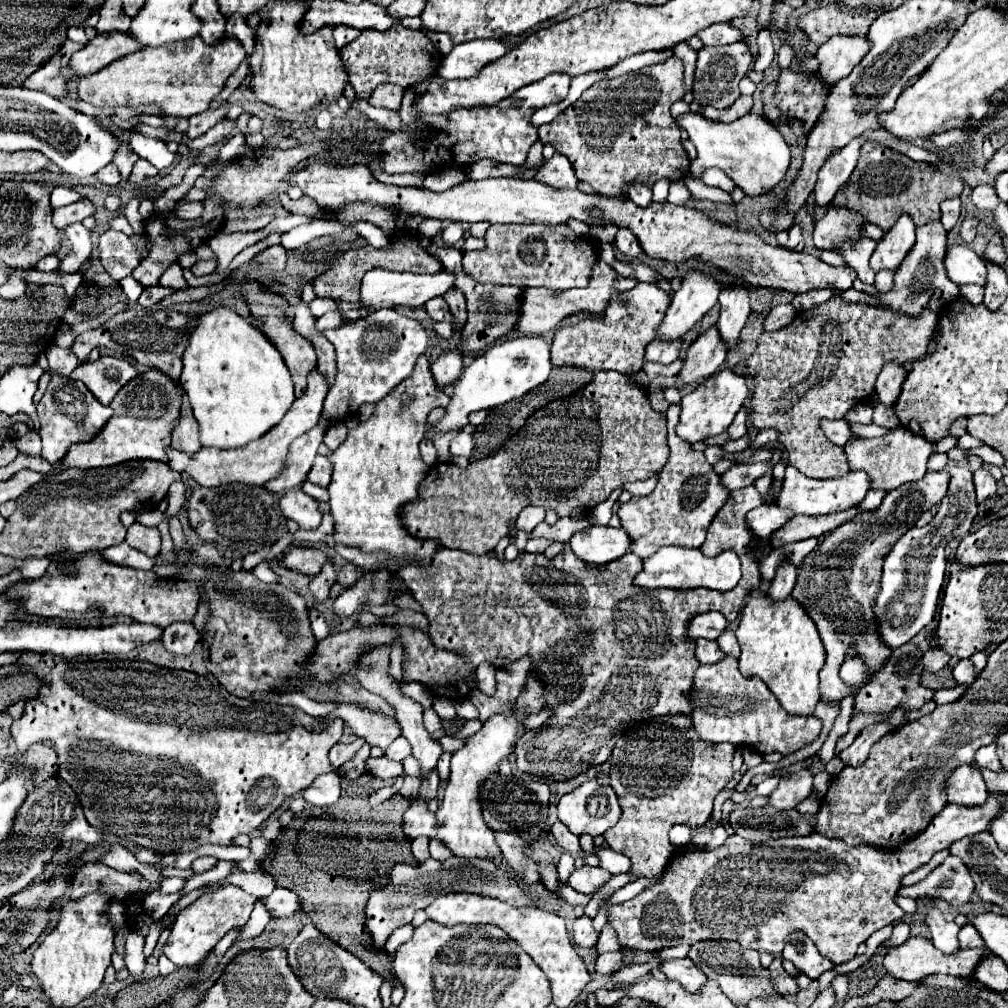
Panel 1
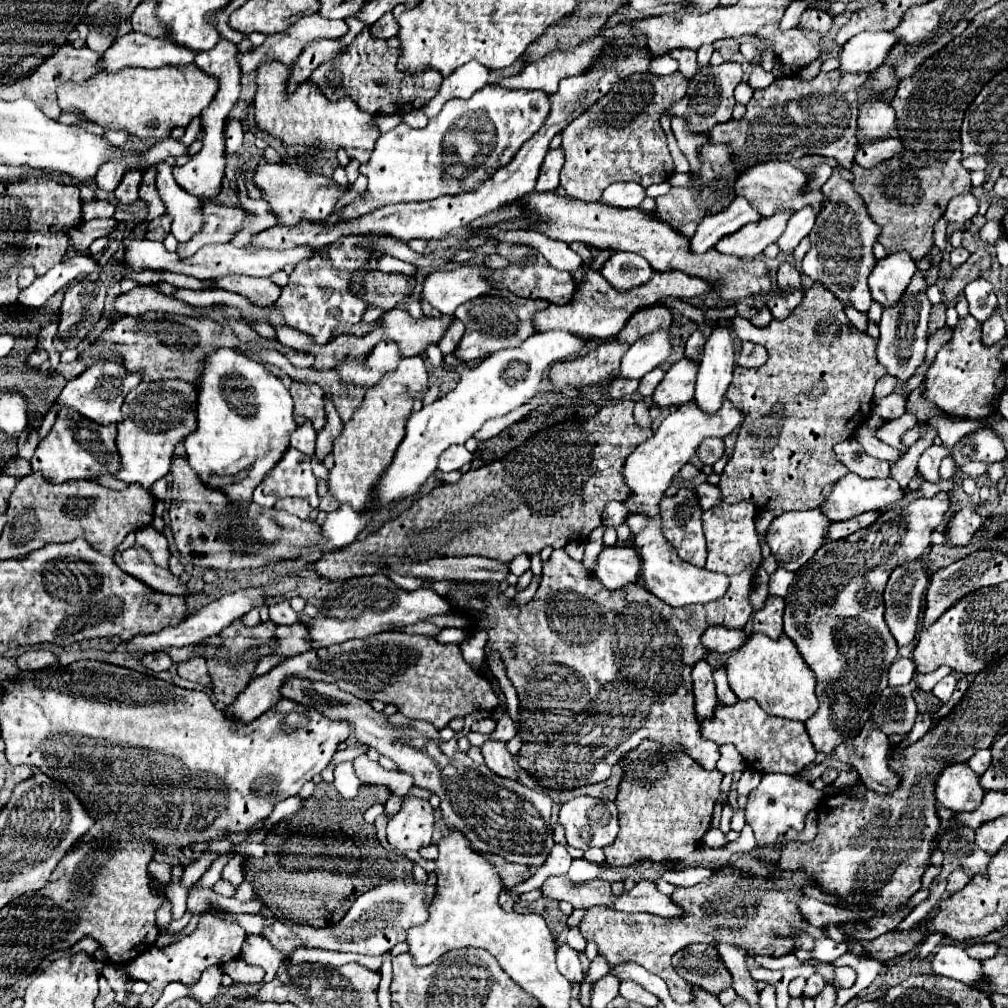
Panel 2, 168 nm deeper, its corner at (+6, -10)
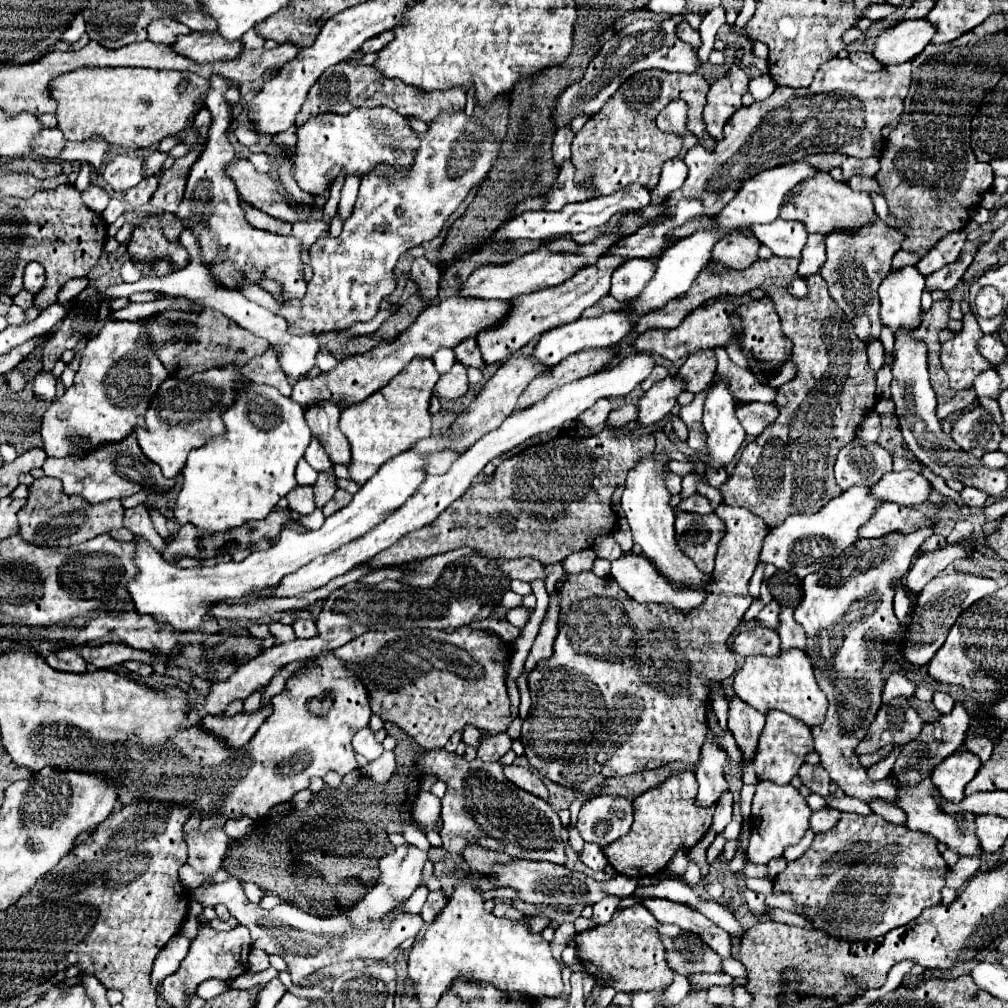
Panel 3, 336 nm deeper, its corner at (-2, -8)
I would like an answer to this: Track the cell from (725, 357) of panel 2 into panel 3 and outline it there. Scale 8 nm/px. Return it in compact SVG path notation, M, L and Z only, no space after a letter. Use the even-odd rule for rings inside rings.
M726 378L714 382L704 400L704 428L708 434L710 460L698 454L698 458L712 468L722 468L730 464L742 440L746 436L734 414L734 396L730 392L730 382Z

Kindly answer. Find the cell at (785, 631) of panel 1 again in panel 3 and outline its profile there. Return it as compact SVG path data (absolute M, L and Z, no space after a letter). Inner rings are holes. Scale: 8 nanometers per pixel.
M798 648L782 650L778 656L748 656L742 668L734 674L734 692L760 712L772 708L782 710L810 726L822 724L828 708L826 696L816 684L812 664L804 652L798 652Z

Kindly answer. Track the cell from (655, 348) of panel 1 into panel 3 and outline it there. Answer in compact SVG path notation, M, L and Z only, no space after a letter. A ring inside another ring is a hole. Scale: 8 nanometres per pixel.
M602 398L598 400L590 410L582 412L582 416L578 418L586 428L598 428L602 430L606 426L606 420L608 420L608 414L612 410L612 404L608 398Z

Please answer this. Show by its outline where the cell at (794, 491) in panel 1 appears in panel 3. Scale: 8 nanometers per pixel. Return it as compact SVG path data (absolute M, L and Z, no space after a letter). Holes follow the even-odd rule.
M904 470L904 472L888 472L870 488L870 496L878 502L894 502L906 508L918 508L926 502L932 484L918 472Z

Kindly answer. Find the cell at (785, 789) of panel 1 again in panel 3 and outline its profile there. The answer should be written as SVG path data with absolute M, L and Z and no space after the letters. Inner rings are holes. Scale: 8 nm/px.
M768 780L758 782L754 802L752 802L752 836L748 846L748 858L756 864L766 864L772 858L782 856L788 844L802 840L804 832L810 828L812 810L806 804L806 798L792 784L770 784Z

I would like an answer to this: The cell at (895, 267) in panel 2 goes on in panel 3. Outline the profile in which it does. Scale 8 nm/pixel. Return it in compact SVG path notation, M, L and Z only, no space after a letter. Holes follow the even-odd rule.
M906 266L890 272L886 280L882 280L880 294L880 320L890 326L890 330L898 328L916 328L920 324L920 296L924 292L924 276L916 270L916 266Z

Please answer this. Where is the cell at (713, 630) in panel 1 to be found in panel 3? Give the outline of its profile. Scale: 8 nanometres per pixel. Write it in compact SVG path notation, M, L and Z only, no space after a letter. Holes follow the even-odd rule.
M754 626L748 630L742 630L734 636L732 642L732 652L740 656L750 656L750 654L768 654L776 656L780 652L780 638L774 630Z

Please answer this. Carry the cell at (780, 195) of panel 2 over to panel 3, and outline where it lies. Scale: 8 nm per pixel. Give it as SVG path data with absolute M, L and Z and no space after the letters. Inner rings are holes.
M816 172L812 178L802 180L800 192L796 192L790 202L782 204L780 218L784 220L798 220L806 226L808 232L828 234L832 230L858 230L864 224L872 222L874 216L874 204L870 194L852 190L846 182L834 180L828 172Z

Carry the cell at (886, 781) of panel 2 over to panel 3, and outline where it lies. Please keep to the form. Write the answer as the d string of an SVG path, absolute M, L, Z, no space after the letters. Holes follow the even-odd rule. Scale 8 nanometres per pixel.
M890 774L884 778L886 782L890 782L894 788L902 788L902 800L898 800L898 806L906 812L908 820L906 826L912 830L922 830L932 834L938 842L946 844L952 852L956 852L958 856L974 856L974 858L982 858L982 850L978 850L978 836L974 834L974 814L958 814L958 816L950 816L948 812L942 812L940 808L940 792L934 788L932 780L926 778L918 784L898 784L898 780L890 780Z

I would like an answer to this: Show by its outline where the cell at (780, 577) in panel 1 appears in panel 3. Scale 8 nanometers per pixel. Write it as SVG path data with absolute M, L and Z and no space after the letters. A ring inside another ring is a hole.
M788 606L780 608L776 632L782 640L782 650L788 650L788 648L806 650L806 632L802 628L798 628L798 624L794 622L794 610L792 608L788 608Z

